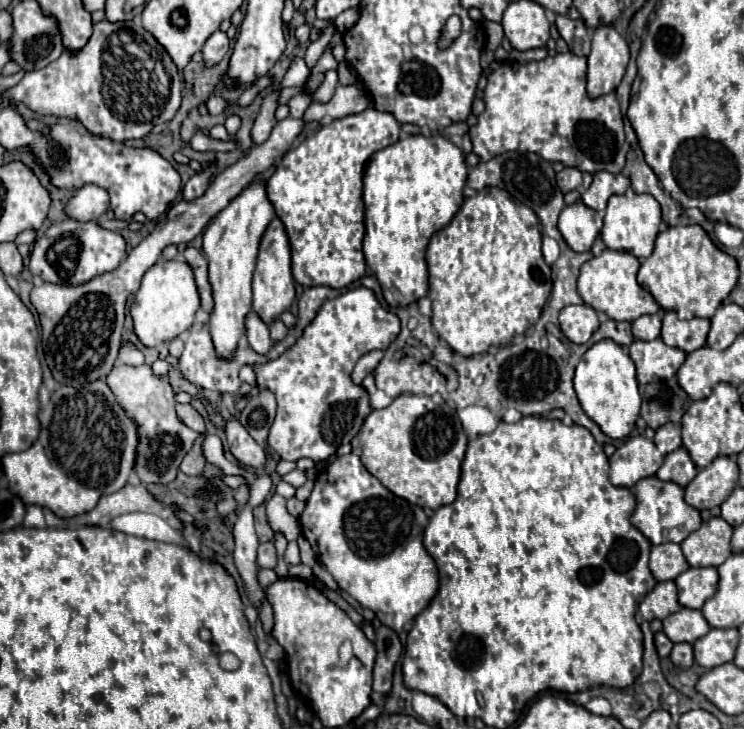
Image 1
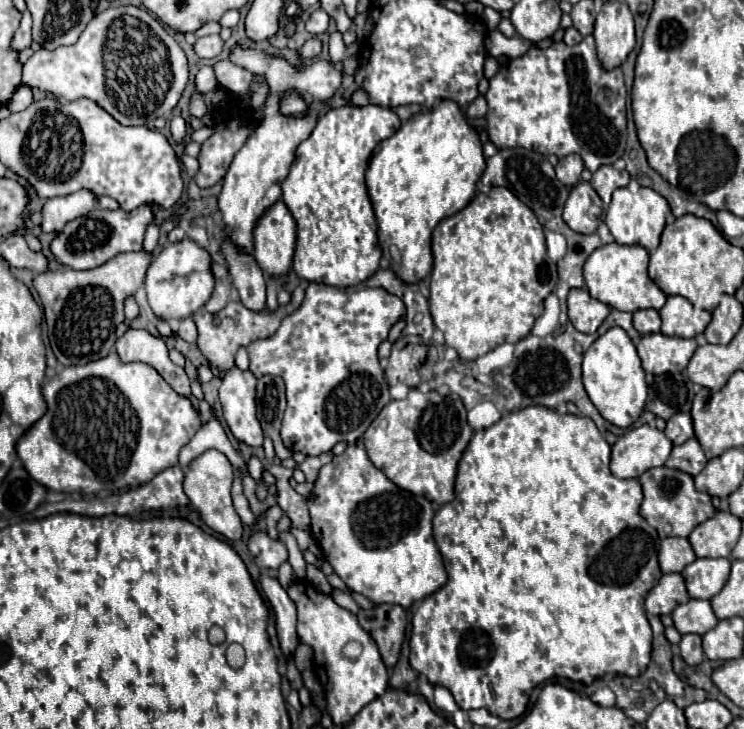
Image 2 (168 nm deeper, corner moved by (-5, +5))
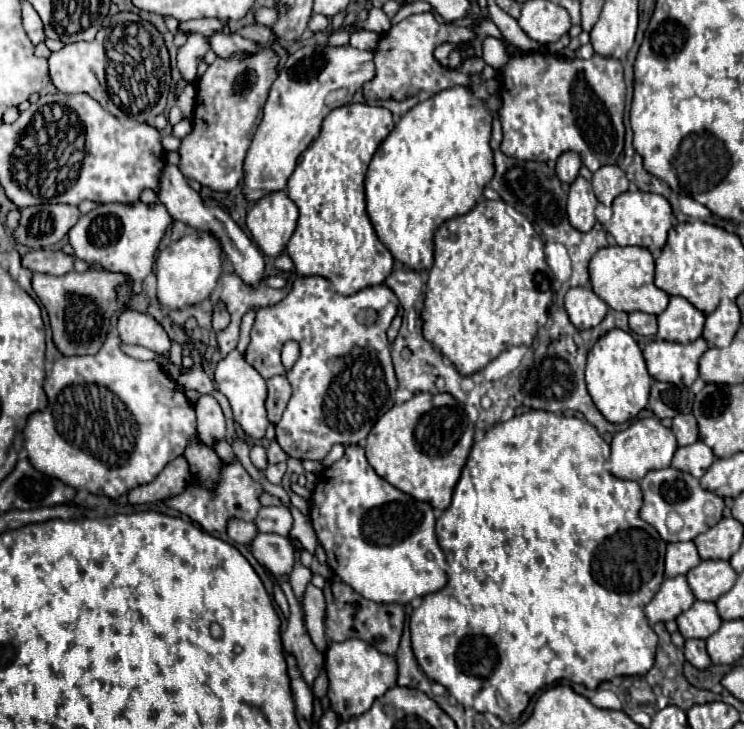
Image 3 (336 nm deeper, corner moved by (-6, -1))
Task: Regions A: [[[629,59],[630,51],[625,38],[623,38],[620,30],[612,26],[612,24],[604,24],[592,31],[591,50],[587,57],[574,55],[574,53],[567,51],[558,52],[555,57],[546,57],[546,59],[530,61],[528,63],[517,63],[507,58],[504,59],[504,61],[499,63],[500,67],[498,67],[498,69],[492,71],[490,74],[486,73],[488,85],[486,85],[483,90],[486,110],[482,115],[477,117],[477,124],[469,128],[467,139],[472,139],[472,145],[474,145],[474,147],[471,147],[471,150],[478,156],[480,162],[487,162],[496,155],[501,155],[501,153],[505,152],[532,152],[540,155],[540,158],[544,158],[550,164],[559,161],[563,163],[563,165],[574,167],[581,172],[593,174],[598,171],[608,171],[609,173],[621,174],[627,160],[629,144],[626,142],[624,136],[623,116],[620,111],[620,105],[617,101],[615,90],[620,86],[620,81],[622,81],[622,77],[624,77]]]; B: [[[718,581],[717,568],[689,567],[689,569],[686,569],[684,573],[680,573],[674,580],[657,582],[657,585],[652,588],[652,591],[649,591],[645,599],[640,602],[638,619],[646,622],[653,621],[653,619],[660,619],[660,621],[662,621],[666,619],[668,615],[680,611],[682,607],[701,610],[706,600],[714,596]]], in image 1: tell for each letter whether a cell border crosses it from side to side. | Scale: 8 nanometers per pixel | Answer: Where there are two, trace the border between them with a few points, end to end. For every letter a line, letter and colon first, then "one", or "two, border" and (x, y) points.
A: two, border (587, 57), (585, 87), (587, 96), (595, 99), (601, 95), (614, 92)
B: two, border (673, 580), (676, 587), (677, 600), (682, 606)

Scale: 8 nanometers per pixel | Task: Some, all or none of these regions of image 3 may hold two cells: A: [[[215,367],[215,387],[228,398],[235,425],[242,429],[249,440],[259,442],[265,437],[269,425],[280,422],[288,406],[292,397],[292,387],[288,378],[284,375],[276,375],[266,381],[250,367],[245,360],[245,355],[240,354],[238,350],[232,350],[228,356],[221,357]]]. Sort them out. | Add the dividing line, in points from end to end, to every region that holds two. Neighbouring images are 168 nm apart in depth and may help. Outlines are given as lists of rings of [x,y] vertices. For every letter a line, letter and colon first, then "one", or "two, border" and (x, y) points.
A: two, border (267, 381), (265, 383), (266, 395), (264, 406), (266, 419), (269, 424)

